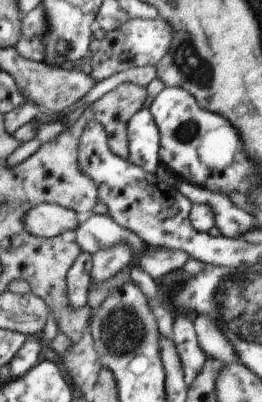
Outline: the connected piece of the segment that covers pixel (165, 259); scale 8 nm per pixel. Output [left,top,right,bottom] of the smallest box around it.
[134,248,191,282]

